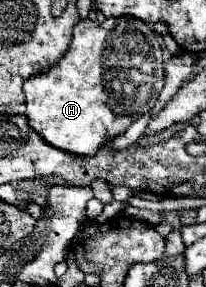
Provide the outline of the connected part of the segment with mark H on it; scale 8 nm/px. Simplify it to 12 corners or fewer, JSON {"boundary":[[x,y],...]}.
{"boundary":[[134,17],[74,27],[24,81],[30,127],[90,157],[154,107],[162,47]]}

